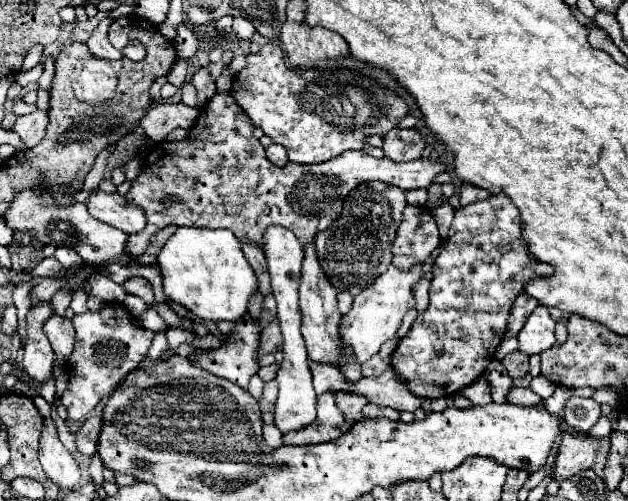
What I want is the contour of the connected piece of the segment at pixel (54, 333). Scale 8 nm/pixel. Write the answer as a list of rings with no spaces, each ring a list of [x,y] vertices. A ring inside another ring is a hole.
[[[53,314],[43,324],[43,330],[45,330],[55,354],[57,354],[57,360],[61,364],[67,364],[67,356],[71,354],[73,340],[75,340],[75,330],[73,330],[71,319],[67,318],[67,316]]]

